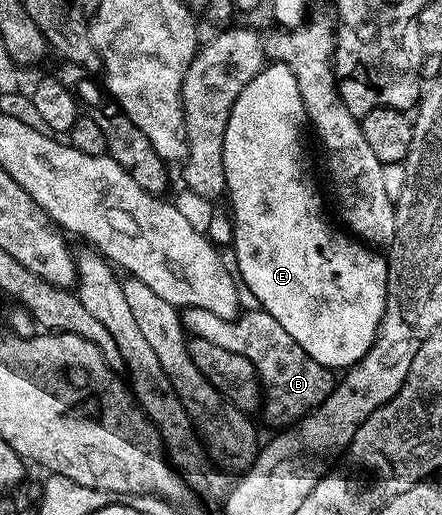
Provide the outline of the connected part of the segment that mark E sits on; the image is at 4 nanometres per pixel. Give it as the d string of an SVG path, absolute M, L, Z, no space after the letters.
M266 63L265 69L259 74L255 74L255 78L251 78L251 82L247 82L247 86L243 86L239 98L235 98L233 109L227 118L227 130L223 134L225 191L234 225L231 251L237 256L243 282L258 298L261 308L267 314L271 314L271 318L275 318L275 322L279 322L279 326L283 326L283 330L287 330L287 334L291 334L291 338L295 338L295 342L299 342L299 346L303 346L303 350L307 350L307 354L311 358L315 358L315 362L319 362L324 368L330 370L338 370L337 368L348 370L364 358L367 350L371 350L371 346L377 337L377 330L381 326L381 319L385 313L385 287L389 277L389 265L386 257L382 253L381 256L377 253L380 251L358 242L352 235L342 231L340 227L337 227L338 229L333 228L332 222L324 216L325 204L321 201L320 194L317 193L317 184L313 181L312 174L309 173L308 162L300 156L301 123L304 125L306 120L305 103L301 97L299 82L295 78L295 74L289 69L288 64Z

